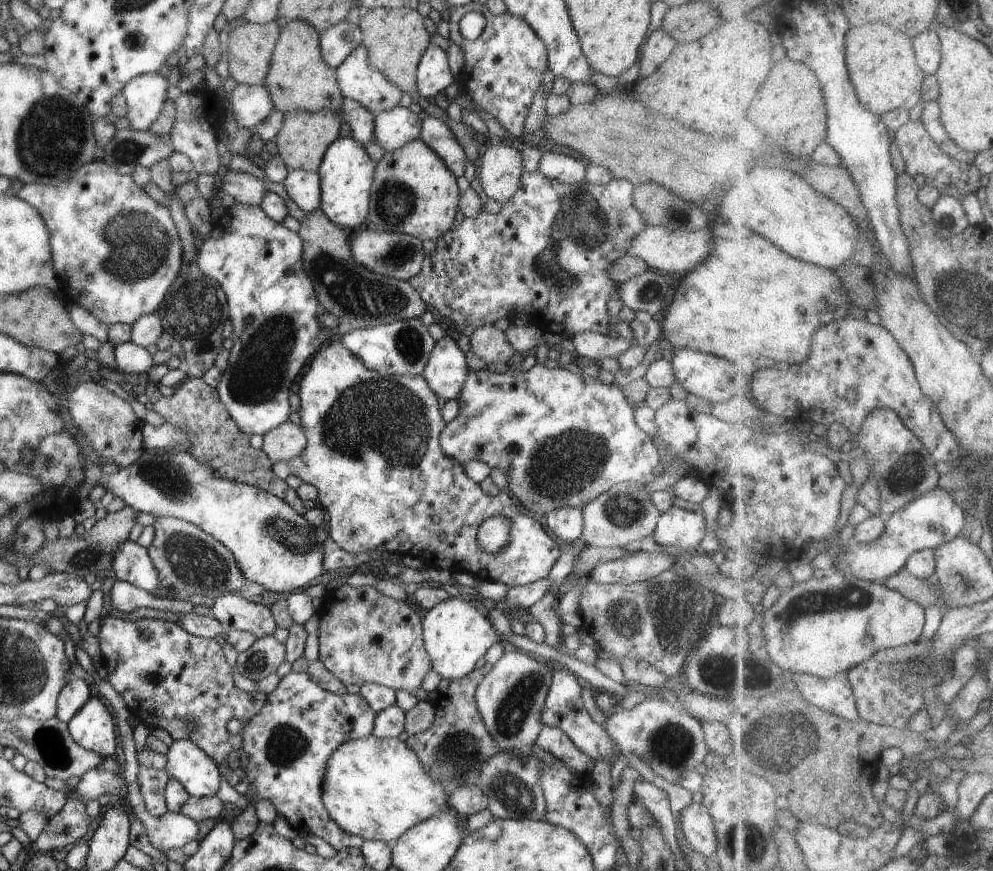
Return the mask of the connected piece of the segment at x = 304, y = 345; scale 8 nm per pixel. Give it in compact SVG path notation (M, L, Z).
M234 203L213 223L212 231L204 238L196 256L200 272L217 282L229 308L234 345L229 350L228 368L223 371L215 389L230 418L244 434L265 435L289 420L292 410L288 398L295 391L306 364L339 332L336 327L324 328L318 321L324 308L314 292L311 278L304 272L302 244L304 242L298 234L268 218L260 206Z

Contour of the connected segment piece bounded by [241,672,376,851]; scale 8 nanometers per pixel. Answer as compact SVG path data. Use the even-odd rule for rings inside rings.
M288 673L282 677L277 688L266 696L266 704L260 712L255 713L249 721L243 724L242 749L244 762L242 769L245 771L249 784L252 784L252 794L248 792L247 798L262 800L266 798L274 805L279 816L284 816L292 830L298 830L300 836L313 834L322 838L334 850L360 849L363 843L358 835L344 832L334 820L322 802L324 794L324 774L326 762L332 756L332 751L342 746L348 740L364 738L373 734L373 724L376 713L360 694L344 693L332 694L322 690L317 682L312 680L308 673Z

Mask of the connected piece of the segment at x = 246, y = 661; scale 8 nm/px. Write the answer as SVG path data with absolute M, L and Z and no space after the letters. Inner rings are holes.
M265 636L256 639L256 642L238 654L235 667L236 670L245 678L250 678L254 682L258 682L266 678L276 669L286 658L285 643L272 636Z

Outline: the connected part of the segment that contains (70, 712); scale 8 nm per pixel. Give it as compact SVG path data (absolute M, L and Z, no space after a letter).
M72 677L60 691L57 698L57 718L67 723L76 716L76 712L88 702L91 688L84 679Z

